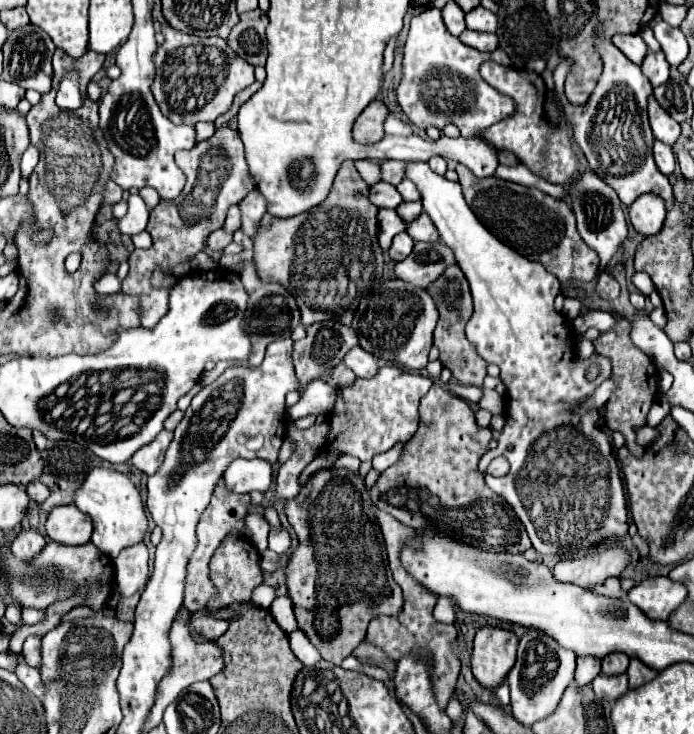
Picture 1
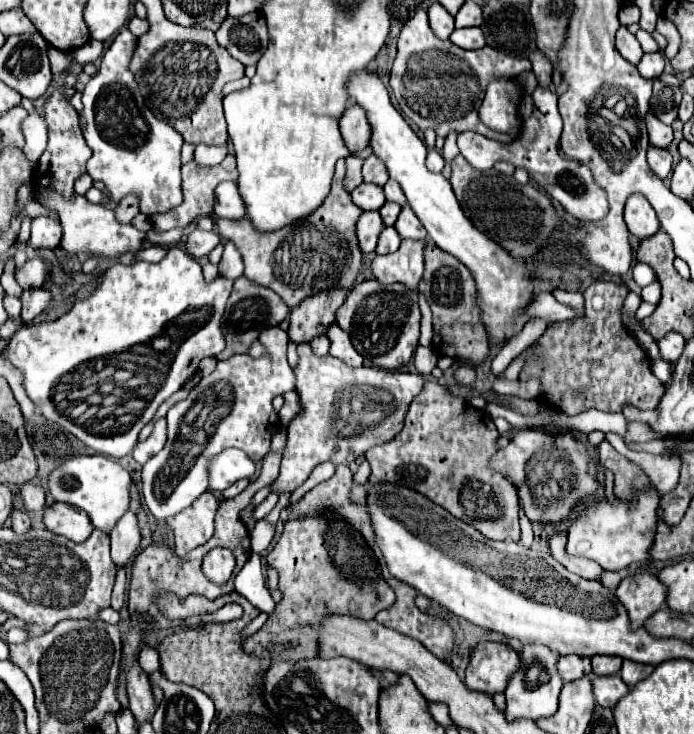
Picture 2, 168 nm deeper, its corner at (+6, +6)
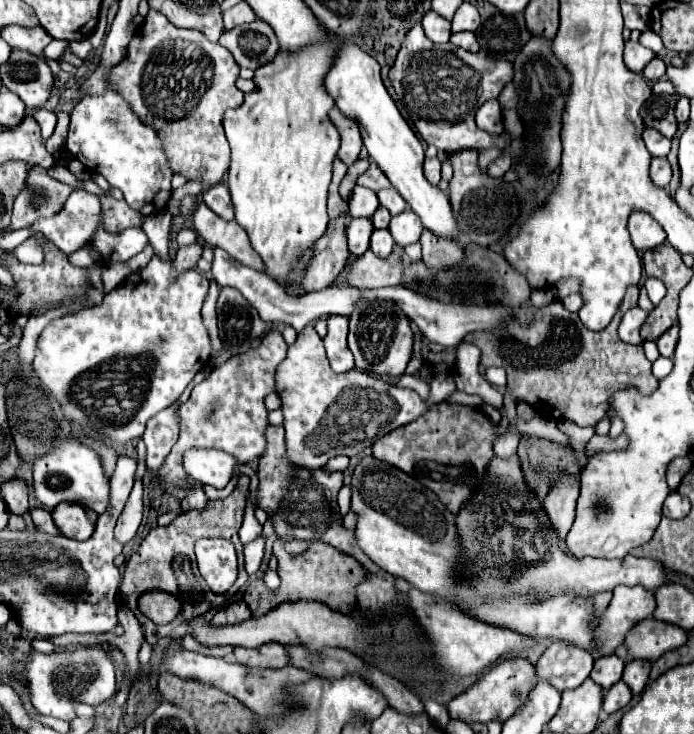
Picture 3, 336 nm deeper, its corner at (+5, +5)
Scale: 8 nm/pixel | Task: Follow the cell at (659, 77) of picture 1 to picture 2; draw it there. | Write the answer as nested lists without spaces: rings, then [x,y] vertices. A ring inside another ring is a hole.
[[[654,52],[654,54],[644,54],[640,64],[638,64],[638,72],[644,78],[658,78],[664,72],[666,66],[666,58],[662,52]]]

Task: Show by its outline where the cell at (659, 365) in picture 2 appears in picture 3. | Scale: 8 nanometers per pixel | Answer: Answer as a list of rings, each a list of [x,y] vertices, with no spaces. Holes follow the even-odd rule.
[[[659,357],[655,363],[653,363],[653,375],[657,379],[663,379],[671,373],[671,367],[673,367],[673,361],[671,359],[665,359],[665,357]]]

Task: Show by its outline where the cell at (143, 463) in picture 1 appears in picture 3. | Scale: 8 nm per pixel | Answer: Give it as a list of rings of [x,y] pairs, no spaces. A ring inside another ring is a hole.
[[[167,407],[147,421],[143,441],[147,445],[147,469],[157,471],[179,435],[177,407]]]

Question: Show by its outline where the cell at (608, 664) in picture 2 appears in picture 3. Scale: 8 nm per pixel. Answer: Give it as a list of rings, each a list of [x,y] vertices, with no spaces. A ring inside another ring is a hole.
[[[607,655],[607,657],[599,657],[593,665],[593,671],[591,671],[591,679],[601,685],[603,689],[609,689],[611,685],[615,685],[621,675],[623,675],[623,667],[625,667],[625,661],[619,657],[619,655]]]

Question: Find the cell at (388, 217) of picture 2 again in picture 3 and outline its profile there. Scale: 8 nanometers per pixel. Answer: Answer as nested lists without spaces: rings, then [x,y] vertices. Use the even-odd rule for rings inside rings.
[[[379,207],[379,209],[375,211],[375,215],[371,217],[371,221],[373,221],[373,227],[375,227],[375,229],[387,229],[387,225],[389,225],[389,221],[391,221],[391,215],[389,215],[389,211],[387,211],[385,207]]]

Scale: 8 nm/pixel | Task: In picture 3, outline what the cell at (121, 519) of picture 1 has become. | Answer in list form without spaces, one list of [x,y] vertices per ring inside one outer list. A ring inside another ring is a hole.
[[[73,437],[63,439],[57,447],[53,447],[51,451],[35,459],[33,491],[37,501],[47,509],[53,509],[61,501],[71,501],[71,503],[85,505],[97,513],[103,513],[109,503],[109,481],[105,479],[99,455]]]

